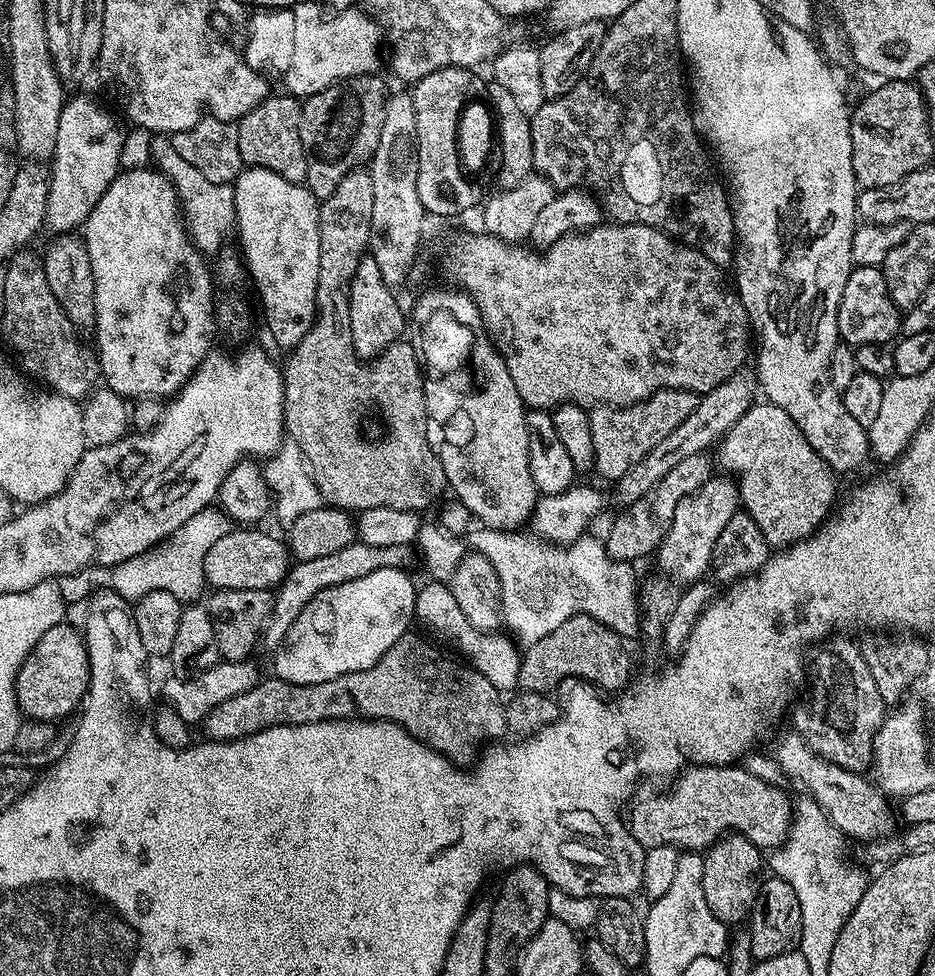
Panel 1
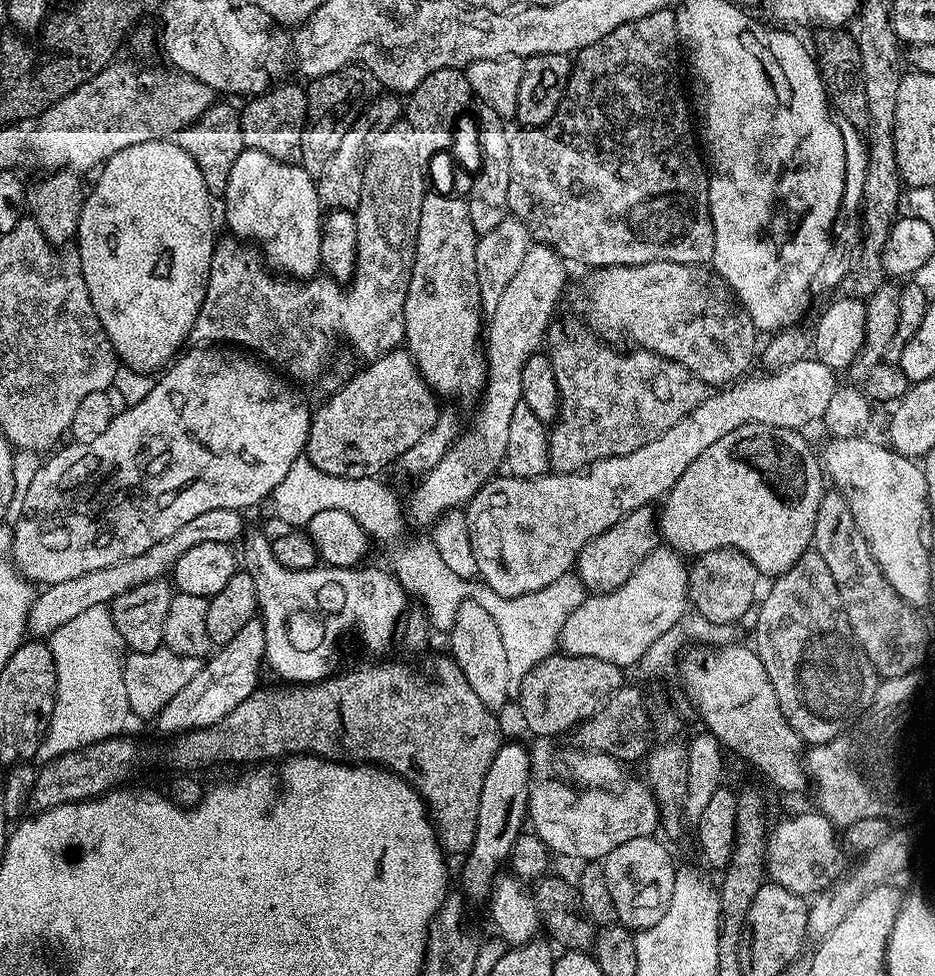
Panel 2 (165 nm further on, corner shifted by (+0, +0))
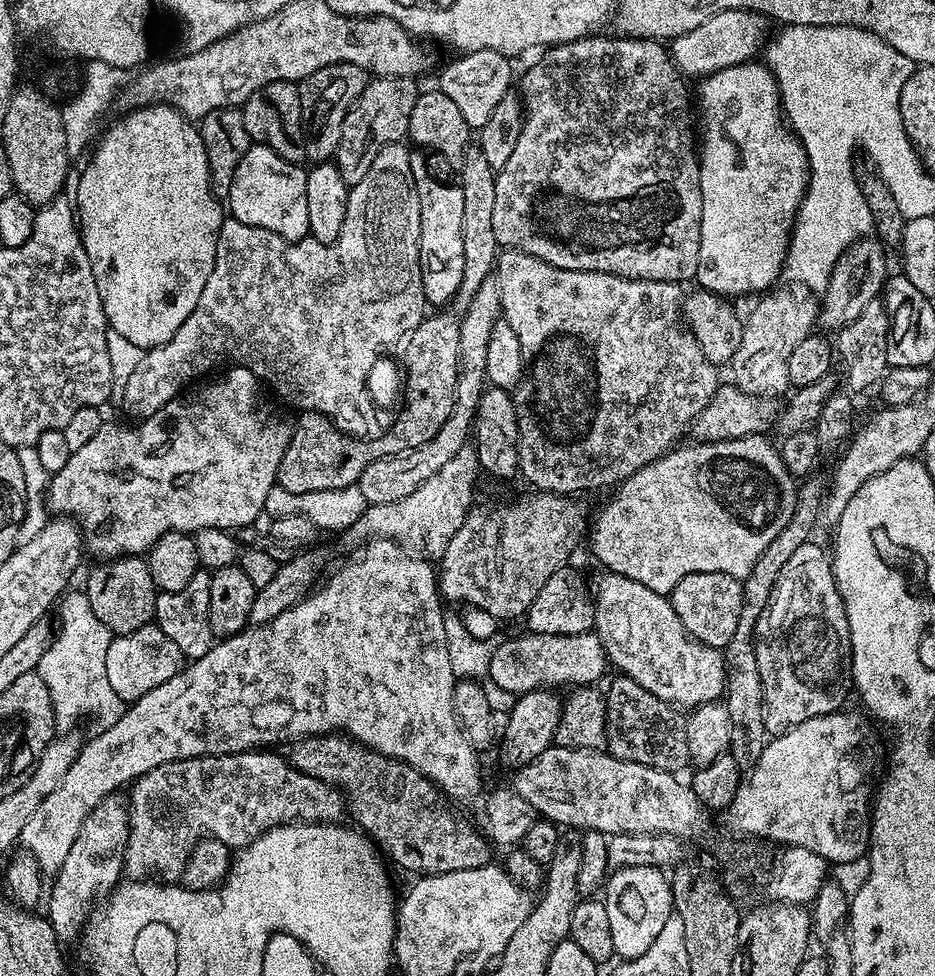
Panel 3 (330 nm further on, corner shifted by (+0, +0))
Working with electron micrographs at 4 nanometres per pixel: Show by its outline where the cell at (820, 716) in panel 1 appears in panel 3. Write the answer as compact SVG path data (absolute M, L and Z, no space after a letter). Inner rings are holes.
M807 542L787 559L774 583L769 604L757 620L755 646L764 695L765 730L769 737L780 736L798 726L798 722L806 722L806 718L818 718L845 707L844 699L853 691L850 626L832 573L832 561L825 549L823 552L814 542Z

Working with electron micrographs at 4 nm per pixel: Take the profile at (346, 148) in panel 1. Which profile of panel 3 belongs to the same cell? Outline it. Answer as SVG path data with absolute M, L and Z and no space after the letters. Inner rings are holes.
M331 64L310 74L299 85L302 114L306 125L306 154L312 162L328 162L338 150L342 138L342 122L367 86L370 76L357 64Z

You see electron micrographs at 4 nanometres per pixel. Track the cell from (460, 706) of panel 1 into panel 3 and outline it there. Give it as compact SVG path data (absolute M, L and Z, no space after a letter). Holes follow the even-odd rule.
M347 734L305 736L291 747L290 763L302 774L310 774L310 778L318 778L331 788L337 788L346 801L350 816L352 812L353 818L357 820L353 821L379 845L383 855L389 861L392 859L398 867L416 872L415 875L421 877L450 874L454 870L478 870L478 866L493 863L494 848L483 831L476 829L475 832L466 821L456 821L446 809L439 808L436 803L442 800L442 796L435 783L403 760L392 760L389 756L365 748Z

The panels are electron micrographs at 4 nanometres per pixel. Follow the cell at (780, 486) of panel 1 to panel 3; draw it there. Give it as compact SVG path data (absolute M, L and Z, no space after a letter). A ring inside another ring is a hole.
M764 434L755 436L743 436L733 440L719 440L718 442L691 442L685 448L673 447L671 450L658 457L654 462L642 466L629 480L623 481L615 489L616 496L612 496L604 504L600 513L595 513L594 523L590 528L590 540L592 536L592 552L604 563L603 567L610 572L617 572L626 578L634 578L634 582L642 582L642 586L650 586L650 590L671 594L674 586L686 578L686 574L698 574L699 572L717 572L718 574L730 574L740 581L744 581L758 562L759 556L783 528L791 522L791 516L795 510L795 500L798 489L797 477L790 474L790 470L784 464L780 456L779 447L768 441Z

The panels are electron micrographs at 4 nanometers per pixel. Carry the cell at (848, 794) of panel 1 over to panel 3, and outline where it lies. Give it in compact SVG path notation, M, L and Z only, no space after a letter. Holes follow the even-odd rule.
M604 570L601 573L596 580L596 596L594 592L594 631L608 656L609 665L613 669L620 668L616 670L638 682L642 690L650 690L650 694L662 698L667 704L677 705L684 710L721 699L726 687L723 653L688 633L678 614L674 614L674 606L665 593L650 590L650 586L642 586L642 582L634 582L634 578L626 578L617 572Z

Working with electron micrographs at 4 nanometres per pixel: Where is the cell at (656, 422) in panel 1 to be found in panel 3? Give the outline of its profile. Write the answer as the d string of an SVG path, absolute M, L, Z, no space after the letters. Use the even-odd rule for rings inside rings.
M504 250L497 255L494 275L502 294L500 307L502 318L518 334L518 346L522 346L522 358L527 365L524 378L512 392L514 410L518 418L519 475L532 483L533 489L561 494L579 493L579 488L608 488L629 480L642 466L654 462L677 443L683 432L692 427L693 420L716 397L717 365L711 364L702 354L702 346L682 323L681 285L670 280L631 280L629 276L615 276L613 272L579 272L562 270L542 262L525 252Z

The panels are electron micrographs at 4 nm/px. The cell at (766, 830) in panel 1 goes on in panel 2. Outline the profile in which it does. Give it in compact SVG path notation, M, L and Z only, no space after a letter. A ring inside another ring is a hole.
M537 779L528 789L527 823L548 848L549 853L573 856L579 862L600 862L622 842L652 836L661 823L660 806L647 783L628 784L615 790L577 790L563 779Z

